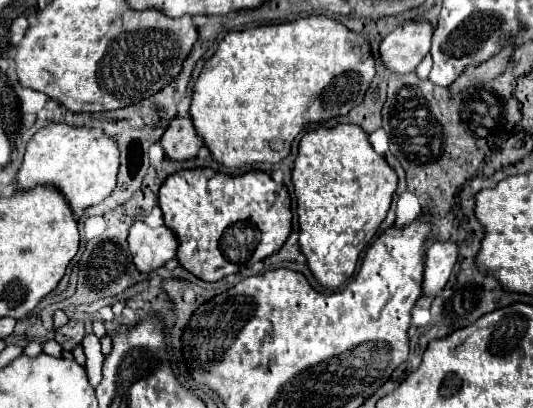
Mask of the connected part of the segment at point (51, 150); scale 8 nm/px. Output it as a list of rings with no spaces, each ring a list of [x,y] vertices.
[[[50,122],[30,138],[24,162],[16,176],[16,190],[30,190],[38,184],[52,184],[64,192],[72,210],[82,216],[88,206],[94,206],[112,194],[118,166],[118,144],[114,144],[114,138],[108,134],[102,134],[102,130]]]

